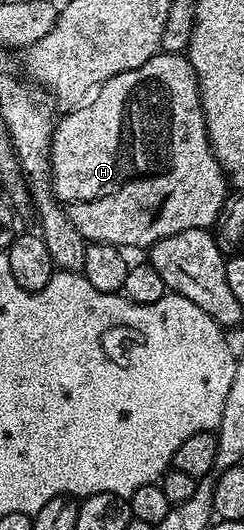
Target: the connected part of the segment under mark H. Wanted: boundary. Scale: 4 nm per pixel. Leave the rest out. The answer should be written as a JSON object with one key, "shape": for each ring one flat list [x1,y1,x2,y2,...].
{"shape":[[156,53,140,68,112,76,92,104,63,113,50,145,50,187,87,243,149,248,188,228,213,227,228,199,228,179,210,147,198,77,189,57,185,53]]}

